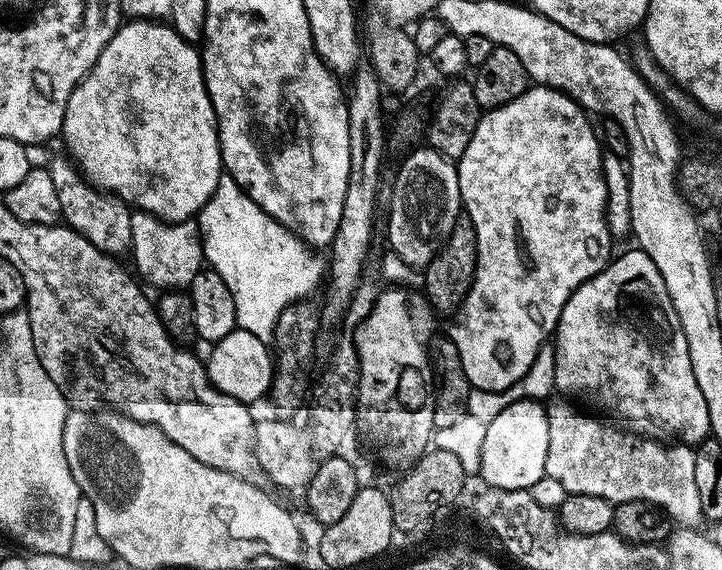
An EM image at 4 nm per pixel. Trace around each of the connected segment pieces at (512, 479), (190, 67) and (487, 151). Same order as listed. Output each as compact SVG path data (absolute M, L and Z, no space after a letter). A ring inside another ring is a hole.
M536 398L515 400L498 418L494 418L486 424L486 442L482 442L482 462L478 473L479 479L485 480L484 484L489 488L501 488L502 490L531 489L534 482L538 482L545 476L546 450L550 450L550 426L548 425L548 409Z
M132 18L121 23L120 29L106 42L102 54L94 62L92 71L81 80L80 85L70 94L70 102L66 102L66 114L64 115L64 127L62 129L62 141L69 148L71 159L77 168L84 173L95 188L102 192L110 192L117 199L133 209L148 213L157 220L179 222L193 219L206 206L207 200L215 192L219 178L222 175L222 161L220 159L220 135L216 129L216 115L214 106L208 97L208 91L204 85L204 65L201 53L197 45L191 40L183 40L171 23L147 18Z
M530 86L514 102L481 115L466 152L458 159L460 203L476 231L478 258L474 282L447 335L458 346L462 370L477 392L513 388L538 358L542 344L549 343L570 294L613 259L614 241L606 222L605 153L588 119L589 113L567 92Z

